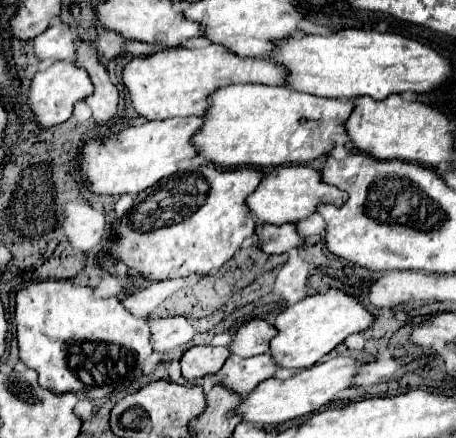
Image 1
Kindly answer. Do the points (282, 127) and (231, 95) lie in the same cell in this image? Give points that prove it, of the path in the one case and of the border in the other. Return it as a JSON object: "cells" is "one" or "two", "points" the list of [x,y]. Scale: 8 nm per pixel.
{"cells":"one","points":[[253,123]]}

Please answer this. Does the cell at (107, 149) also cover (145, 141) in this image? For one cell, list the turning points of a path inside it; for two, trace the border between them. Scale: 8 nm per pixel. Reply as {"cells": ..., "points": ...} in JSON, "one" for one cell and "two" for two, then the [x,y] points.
{"cells":"one","points":[[127,157]]}

